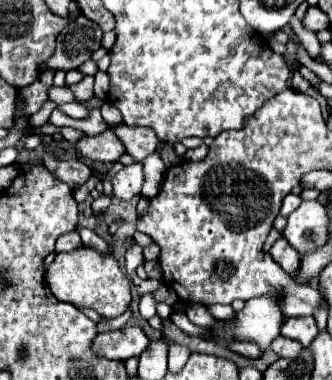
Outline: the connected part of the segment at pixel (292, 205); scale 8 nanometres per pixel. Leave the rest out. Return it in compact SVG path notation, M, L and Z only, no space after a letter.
M289 193L285 199L283 199L283 205L281 205L281 215L283 217L287 217L291 211L295 211L297 207L299 207L299 203L301 203L301 199L297 197L297 195L293 195L293 193Z

